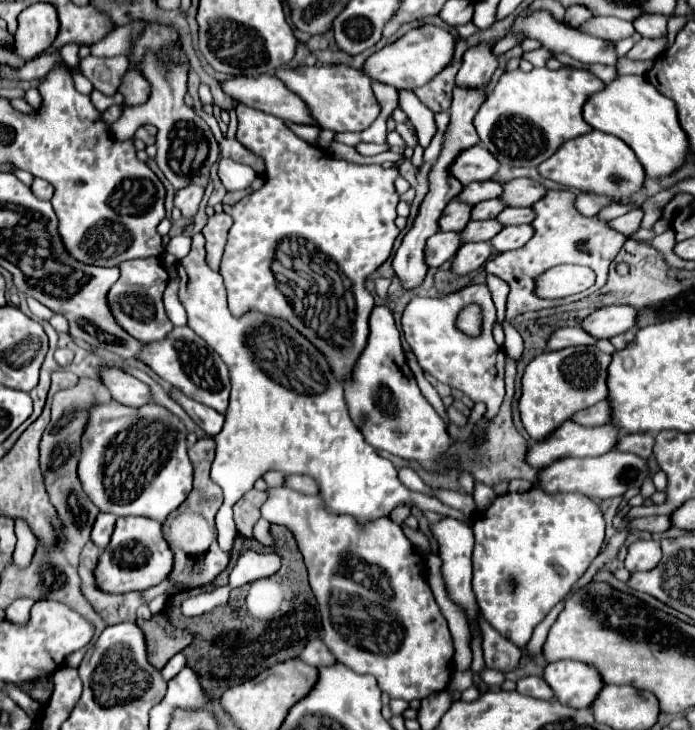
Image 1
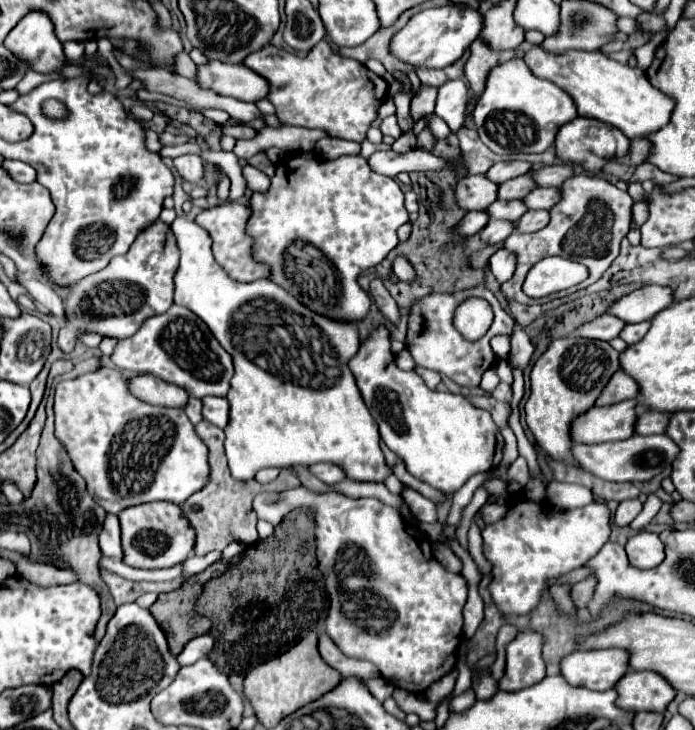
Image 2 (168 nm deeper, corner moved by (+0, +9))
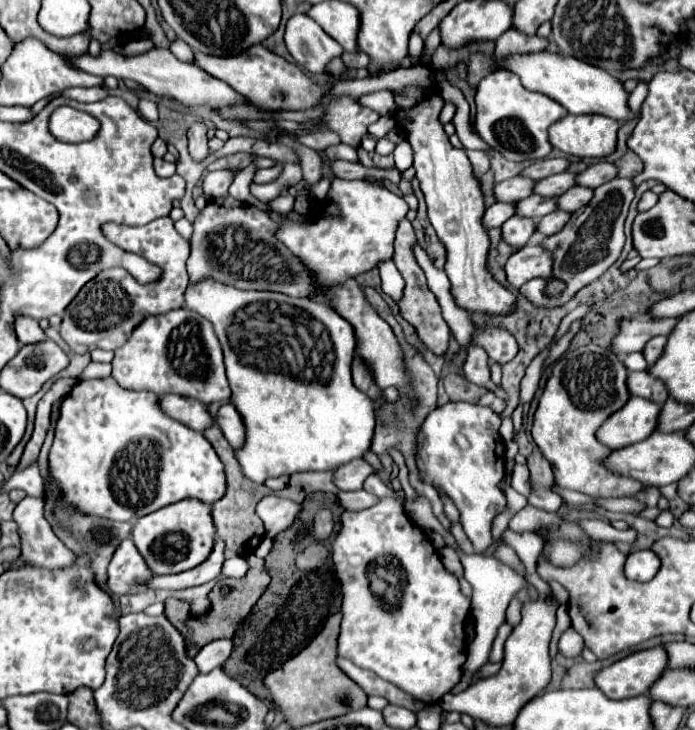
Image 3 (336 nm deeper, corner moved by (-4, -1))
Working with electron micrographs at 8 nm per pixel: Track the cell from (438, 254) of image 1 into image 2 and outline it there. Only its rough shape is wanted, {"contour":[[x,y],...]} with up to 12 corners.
{"contour":[[467,213],[457,223],[457,235],[471,237],[479,233],[489,215]]}

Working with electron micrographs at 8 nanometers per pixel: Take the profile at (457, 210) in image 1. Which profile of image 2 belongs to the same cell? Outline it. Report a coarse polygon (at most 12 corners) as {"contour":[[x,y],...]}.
{"contour":[[467,175],[455,187],[465,211],[483,211],[497,199],[497,185]]}

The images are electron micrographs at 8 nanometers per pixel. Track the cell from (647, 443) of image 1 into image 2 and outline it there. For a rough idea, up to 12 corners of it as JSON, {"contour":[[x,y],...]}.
{"contour":[[641,411],[637,435],[659,435],[669,423],[669,413]]}

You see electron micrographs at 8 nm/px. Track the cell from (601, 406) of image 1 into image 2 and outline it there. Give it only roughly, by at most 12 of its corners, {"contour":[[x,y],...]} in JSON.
{"contour":[[623,371],[611,377],[595,405],[615,405],[635,399],[639,387]]}

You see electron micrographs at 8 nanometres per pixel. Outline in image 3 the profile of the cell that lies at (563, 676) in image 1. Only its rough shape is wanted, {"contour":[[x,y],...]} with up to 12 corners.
{"contour":[[663,647],[637,651],[595,683],[611,699],[647,695],[667,669]]}

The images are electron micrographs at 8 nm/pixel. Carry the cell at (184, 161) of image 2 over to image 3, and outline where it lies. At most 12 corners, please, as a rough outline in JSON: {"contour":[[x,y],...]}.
{"contour":[[193,123],[187,131],[195,161],[209,155],[207,125]]}

